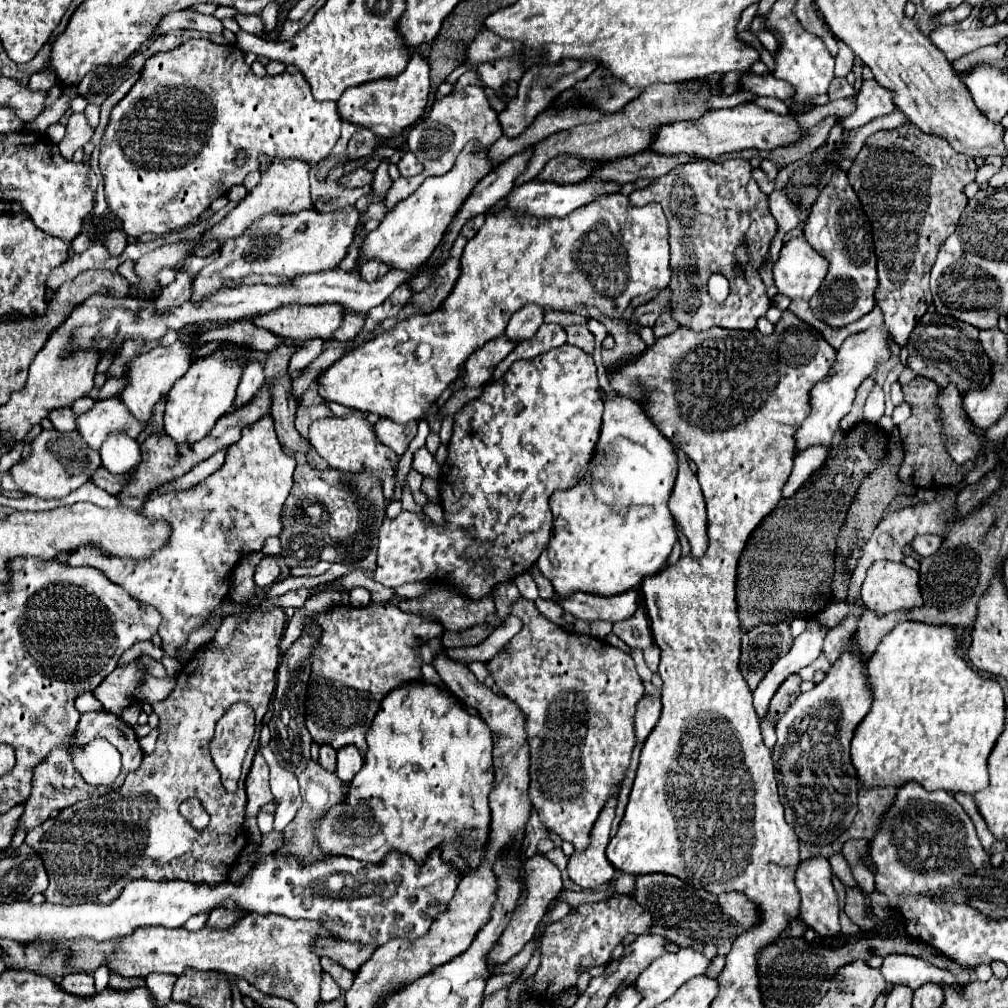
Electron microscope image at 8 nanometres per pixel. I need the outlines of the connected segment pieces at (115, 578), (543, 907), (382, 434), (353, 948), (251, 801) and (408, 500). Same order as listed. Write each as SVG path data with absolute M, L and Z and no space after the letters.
M265 415L257 423L247 425L241 431L241 439L227 449L225 465L217 473L213 473L211 477L207 477L205 481L201 481L191 489L157 493L145 503L145 509L141 513L147 519L165 519L171 525L171 535L163 549L159 549L157 553L153 553L143 561L135 561L129 557L107 555L95 549L93 545L87 545L87 547L83 545L79 547L79 551L71 553L67 567L79 567L79 565L99 567L113 583L119 583L135 599L157 607L163 615L163 621L159 627L159 635L163 639L161 649L171 657L175 657L177 649L185 643L187 635L195 627L199 627L203 619L207 619L207 615L229 593L229 585L231 585L231 577L237 561L247 553L261 551L265 545L265 539L273 535L281 535L283 531L281 509L293 483L293 471L295 471L295 457L285 455L283 445L275 435L271 415Z
M537 855L537 857L531 857L525 861L525 889L527 889L527 897L519 903L519 907L515 909L509 925L503 929L503 935L497 939L495 947L487 953L487 971L493 973L493 967L501 965L501 963L507 963L513 955L517 955L527 941L533 939L533 933L535 933L535 927L537 923L543 919L543 915L547 913L551 901L559 895L559 891L563 889L563 883L561 883L561 873L559 869L547 861L543 855Z
M379 419L375 425L375 433L381 439L381 443L385 443L387 447L391 447L397 455L403 455L409 441L417 435L417 421L399 425L391 419Z
M319 939L319 943L315 943L317 955L331 957L333 961L337 961L349 971L359 971L359 967L369 959L369 955L375 949L377 949L375 945L347 943L347 941L335 941L335 939Z
M259 751L255 753L245 785L247 785L247 817L257 817L261 807L273 801L269 789L269 767Z
M403 481L403 497L402 502L404 504L404 510L417 513L417 515L423 515L423 510L420 505L417 505L413 499L413 496L409 490L407 481Z

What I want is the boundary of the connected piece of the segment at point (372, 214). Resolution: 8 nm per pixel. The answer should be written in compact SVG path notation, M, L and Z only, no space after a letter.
M371 203L367 207L367 211L363 213L363 219L369 221L369 219L383 219L385 217L385 205L383 203Z

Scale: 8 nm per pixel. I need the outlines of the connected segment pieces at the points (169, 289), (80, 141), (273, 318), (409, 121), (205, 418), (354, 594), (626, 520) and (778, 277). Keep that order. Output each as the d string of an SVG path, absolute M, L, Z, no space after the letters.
M181 269L177 273L175 281L163 289L159 299L155 299L153 307L157 311L163 311L163 307L179 307L179 305L183 305L185 301L191 299L191 285L193 285L193 277L185 269Z
M73 113L69 117L69 123L67 123L67 133L63 137L63 141L59 143L59 149L61 149L61 155L71 161L73 159L73 153L77 149L81 149L91 137L93 137L93 127L89 125L87 117L83 113Z
M283 305L267 315L253 319L257 327L263 327L275 335L307 341L311 337L331 339L335 327L343 321L343 309L339 305Z
M417 51L409 59L405 71L397 79L379 79L375 83L365 83L347 89L337 101L337 111L341 121L361 125L377 135L377 139L391 139L401 135L405 129L415 125L425 113L429 101L429 63Z
M223 341L213 353L199 357L191 363L189 371L181 375L167 395L167 409L165 409L165 431L177 443L195 443L203 439L219 417L231 411L235 389L241 381L243 363L249 361L249 353L253 351L251 345Z
M353 587L353 589L349 591L349 603L351 603L353 607L365 607L365 605L369 605L369 601L371 601L371 595L369 595L369 591L363 589L363 587Z
M621 395L607 399L601 437L585 479L567 491L555 491L549 501L555 519L553 539L537 559L537 569L551 581L559 599L567 599L577 591L601 597L621 595L623 591L639 587L647 575L655 575L665 567L677 541L673 515L667 507L671 487L675 485L675 471L677 455L673 443L659 433L639 401Z
M799 235L783 245L773 267L773 277L781 295L809 301L825 279L827 269L829 261L819 255L803 235Z

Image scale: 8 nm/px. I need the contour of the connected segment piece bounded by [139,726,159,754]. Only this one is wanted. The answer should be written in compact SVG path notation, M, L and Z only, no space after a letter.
M157 726L153 728L147 736L139 739L141 749L145 754L150 754L154 751L158 735L159 727Z

